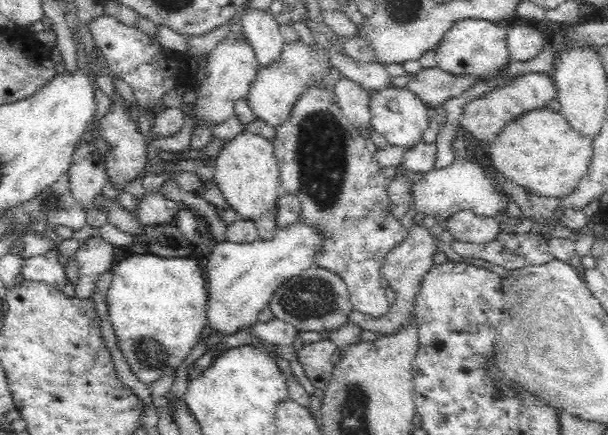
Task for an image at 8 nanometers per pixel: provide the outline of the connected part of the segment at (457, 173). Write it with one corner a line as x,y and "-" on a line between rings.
455,157
454,161
440,169
432,169
423,174
424,179
415,182
414,208
419,214
433,215
443,224
449,215
457,211
471,210
475,215
498,220
506,214
507,196
503,188
481,165
467,161
464,157

